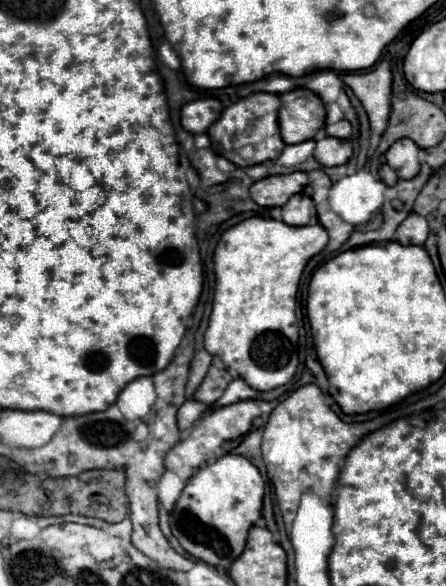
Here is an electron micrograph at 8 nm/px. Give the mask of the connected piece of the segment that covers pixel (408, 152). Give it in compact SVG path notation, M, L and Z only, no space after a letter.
M400 139L386 151L386 161L400 179L412 179L420 171L418 151L420 149L412 139Z

